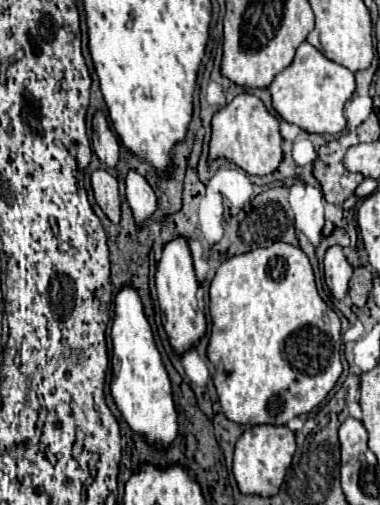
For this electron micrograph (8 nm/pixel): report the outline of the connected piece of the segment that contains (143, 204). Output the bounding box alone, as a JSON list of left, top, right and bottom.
[126,169,156,223]

